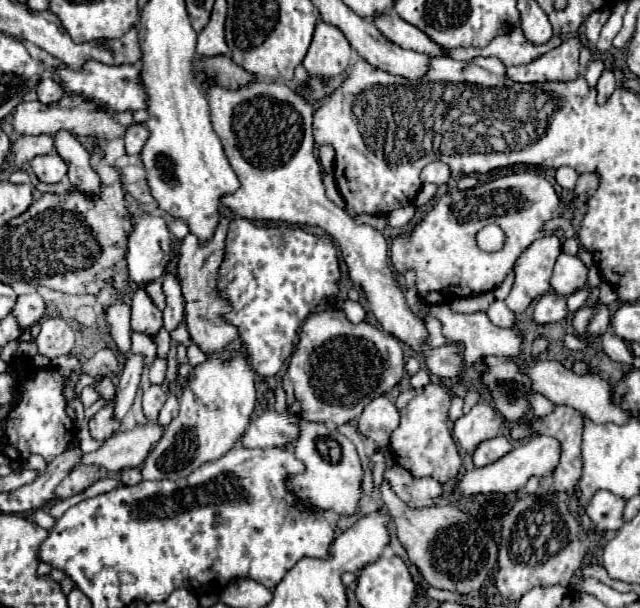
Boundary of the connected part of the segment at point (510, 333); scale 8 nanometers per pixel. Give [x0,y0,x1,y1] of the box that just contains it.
[429,306,523,370]

